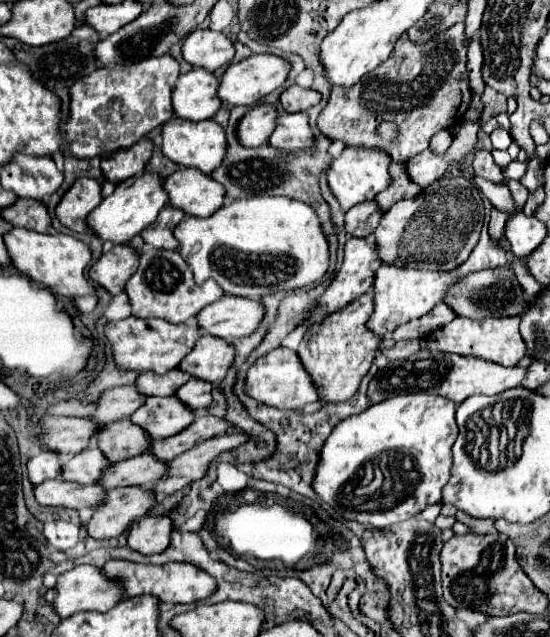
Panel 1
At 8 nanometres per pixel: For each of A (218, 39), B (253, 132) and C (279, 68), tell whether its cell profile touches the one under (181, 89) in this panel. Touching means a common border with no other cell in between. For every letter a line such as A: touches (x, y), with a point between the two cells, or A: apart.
A: touches (204, 68)
B: apart
C: touches (216, 92)

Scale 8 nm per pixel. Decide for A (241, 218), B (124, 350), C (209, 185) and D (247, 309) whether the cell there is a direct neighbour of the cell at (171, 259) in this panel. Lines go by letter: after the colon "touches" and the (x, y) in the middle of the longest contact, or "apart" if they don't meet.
A: touches (193, 274)
B: touches (161, 318)
C: apart
D: touches (207, 305)

